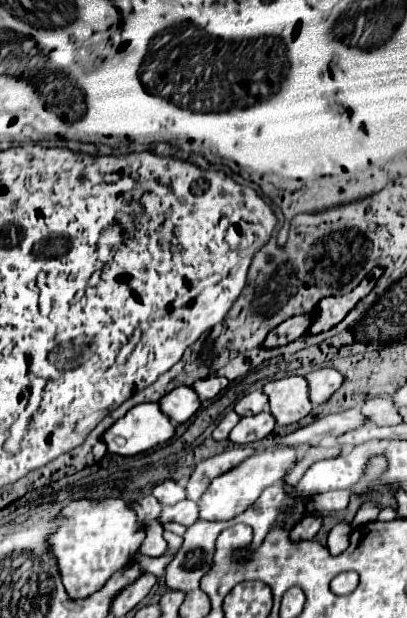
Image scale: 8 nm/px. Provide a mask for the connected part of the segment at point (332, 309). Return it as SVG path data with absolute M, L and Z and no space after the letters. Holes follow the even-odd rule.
M366 276L358 284L358 288L354 288L350 294L338 296L338 298L322 298L322 302L316 308L316 316L314 316L314 324L310 326L310 334L320 334L324 330L330 330L338 322L342 322L344 316L358 304L358 300L362 300L372 288L374 288L374 280ZM320 326L324 330L320 330Z

